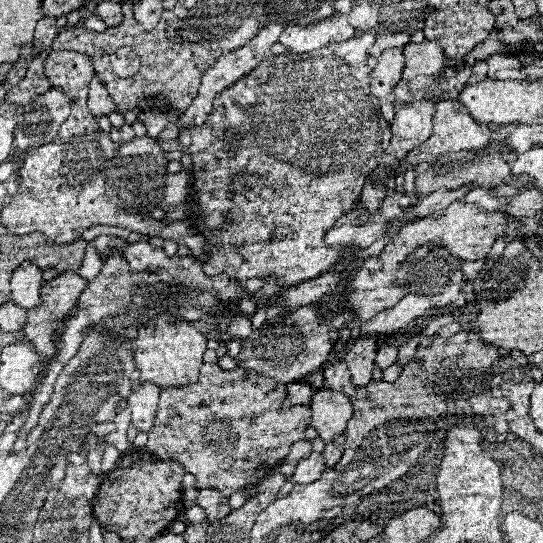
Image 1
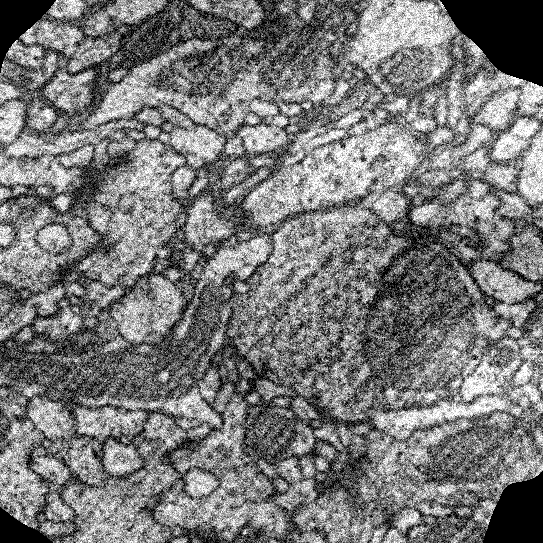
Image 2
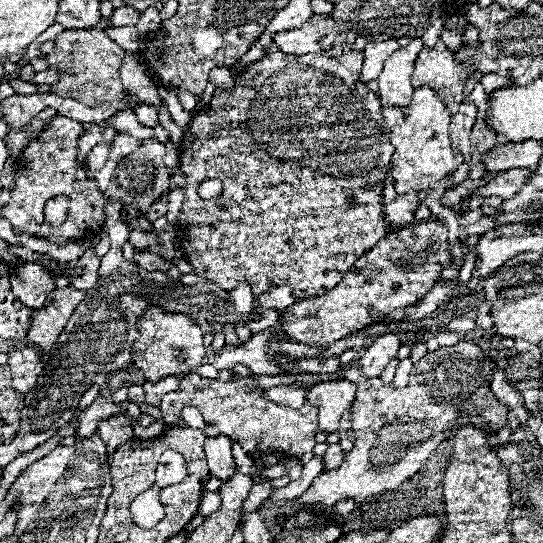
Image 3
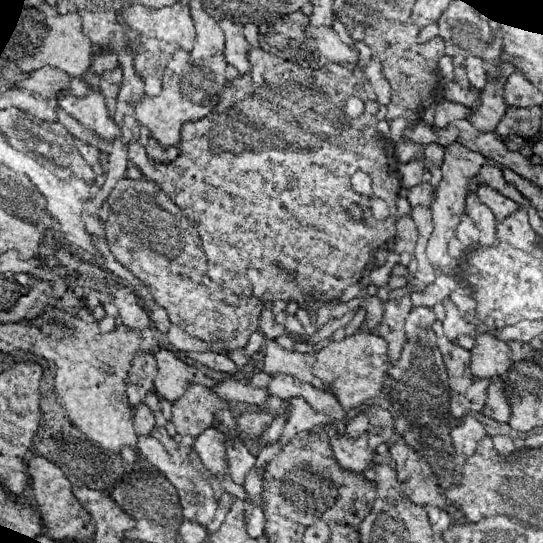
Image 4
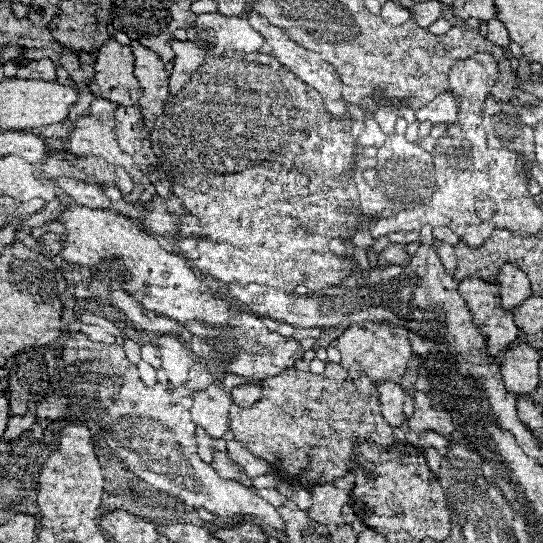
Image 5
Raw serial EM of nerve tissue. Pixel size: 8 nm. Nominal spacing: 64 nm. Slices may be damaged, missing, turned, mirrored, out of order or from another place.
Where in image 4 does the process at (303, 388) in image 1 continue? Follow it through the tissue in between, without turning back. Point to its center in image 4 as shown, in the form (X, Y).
(231, 390)

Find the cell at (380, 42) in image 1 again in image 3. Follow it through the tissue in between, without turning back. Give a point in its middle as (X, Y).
(375, 53)

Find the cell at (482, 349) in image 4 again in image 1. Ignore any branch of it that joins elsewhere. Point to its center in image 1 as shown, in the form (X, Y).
(26, 282)

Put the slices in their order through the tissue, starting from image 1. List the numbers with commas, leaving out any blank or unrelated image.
1, 5, 2, 3, 4

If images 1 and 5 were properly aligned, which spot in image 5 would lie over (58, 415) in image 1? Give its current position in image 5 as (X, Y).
(484, 415)

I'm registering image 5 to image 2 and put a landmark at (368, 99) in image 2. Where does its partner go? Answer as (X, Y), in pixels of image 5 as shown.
(75, 293)

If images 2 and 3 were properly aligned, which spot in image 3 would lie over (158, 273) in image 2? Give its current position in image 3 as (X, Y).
(203, 363)

